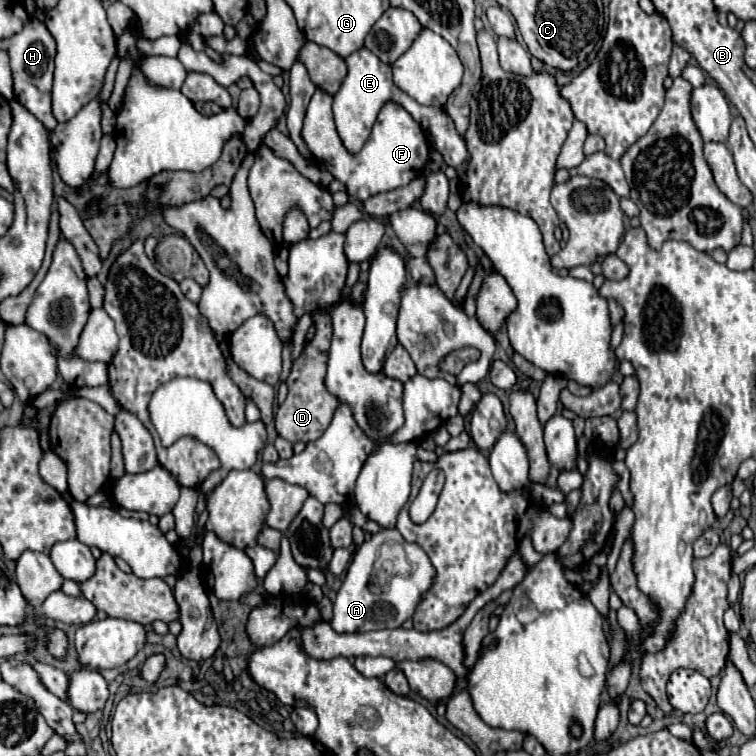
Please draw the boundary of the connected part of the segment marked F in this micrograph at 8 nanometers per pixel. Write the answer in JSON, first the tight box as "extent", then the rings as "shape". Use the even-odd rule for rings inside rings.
{"extent":[301,89,429,201],"shape":[[[317,89],[309,101],[309,107],[303,119],[301,137],[309,147],[309,151],[313,153],[313,157],[319,161],[319,165],[325,167],[335,179],[339,179],[347,187],[349,197],[357,201],[365,201],[371,195],[409,185],[411,179],[423,173],[423,167],[429,159],[429,143],[427,143],[425,131],[409,115],[409,111],[405,111],[401,105],[393,101],[387,101],[383,105],[367,143],[357,155],[353,155],[341,145],[341,139],[337,135],[333,113],[331,113],[331,95]]]}

